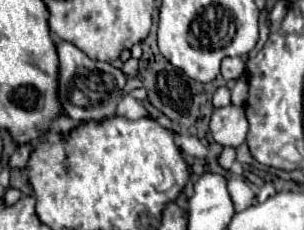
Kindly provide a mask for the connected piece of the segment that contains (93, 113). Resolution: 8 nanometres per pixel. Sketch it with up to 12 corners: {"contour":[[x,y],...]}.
{"contour":[[61,40],[59,100],[65,116],[115,116],[123,70]]}

